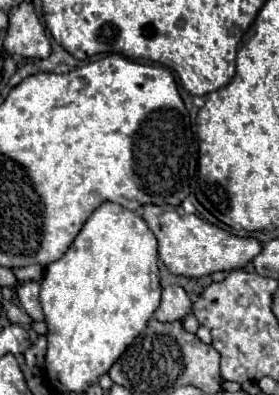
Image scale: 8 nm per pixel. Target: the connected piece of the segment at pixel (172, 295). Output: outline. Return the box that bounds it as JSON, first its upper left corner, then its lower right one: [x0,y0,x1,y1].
[156,286,192,322]

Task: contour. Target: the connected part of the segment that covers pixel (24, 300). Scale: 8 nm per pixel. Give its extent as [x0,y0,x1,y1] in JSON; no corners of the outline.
[16,282,44,320]

